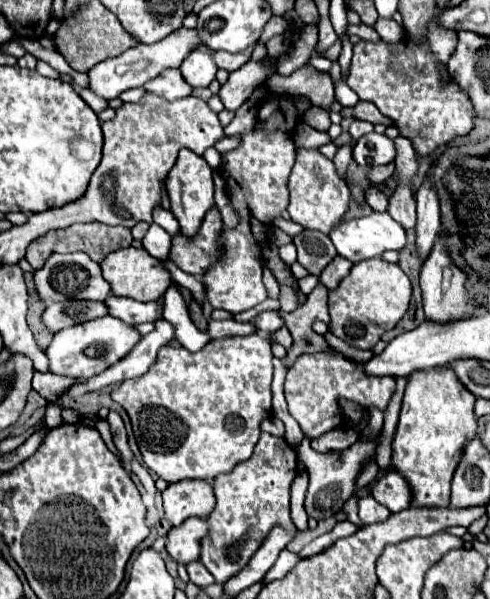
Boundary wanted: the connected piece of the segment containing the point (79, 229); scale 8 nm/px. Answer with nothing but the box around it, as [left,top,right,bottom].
[26,223,132,269]

